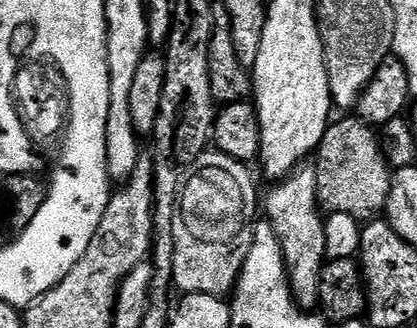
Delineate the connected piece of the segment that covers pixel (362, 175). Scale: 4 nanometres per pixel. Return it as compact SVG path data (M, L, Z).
M356 115L341 117L344 117L341 121L333 120L329 124L314 154L318 204L328 213L350 215L356 221L367 223L387 210L393 170L388 167L377 130Z

